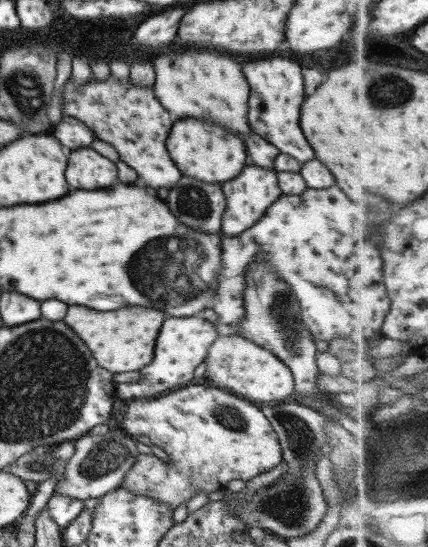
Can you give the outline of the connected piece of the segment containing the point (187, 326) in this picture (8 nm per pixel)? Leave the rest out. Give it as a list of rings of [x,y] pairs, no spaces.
[[[170,317],[164,319],[160,333],[156,337],[154,359],[150,365],[140,369],[142,377],[138,383],[120,383],[116,387],[116,397],[122,401],[131,401],[139,398],[154,398],[166,391],[177,390],[192,382],[192,374],[196,365],[206,357],[208,348],[217,338],[217,331],[213,323],[198,317]]]

